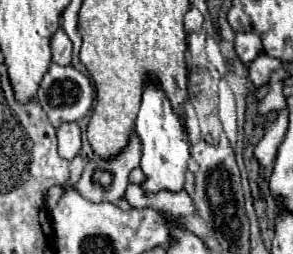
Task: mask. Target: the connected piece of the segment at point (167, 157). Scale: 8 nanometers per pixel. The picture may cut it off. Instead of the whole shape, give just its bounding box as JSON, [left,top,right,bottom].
[136,79,190,193]

